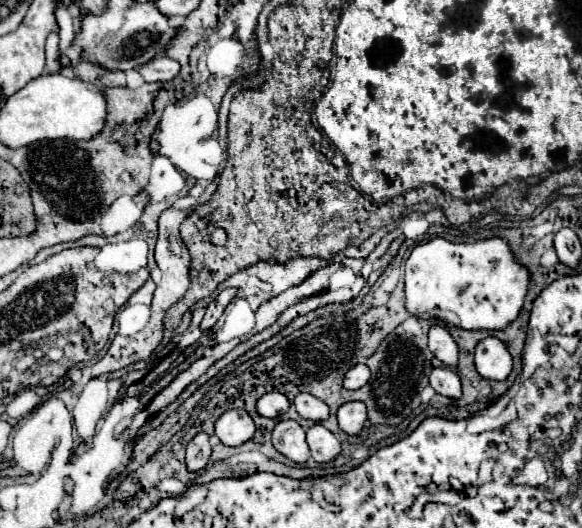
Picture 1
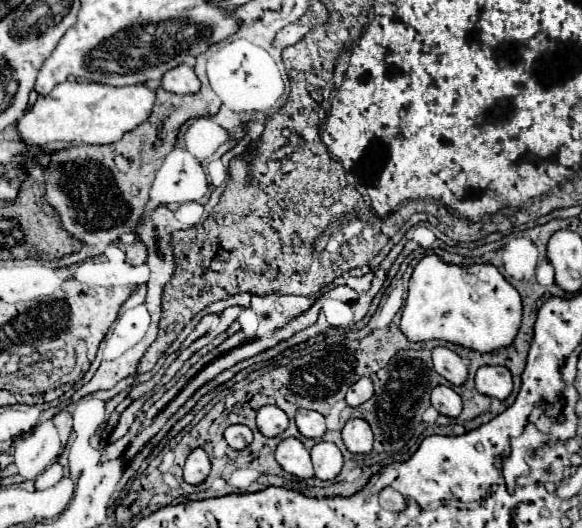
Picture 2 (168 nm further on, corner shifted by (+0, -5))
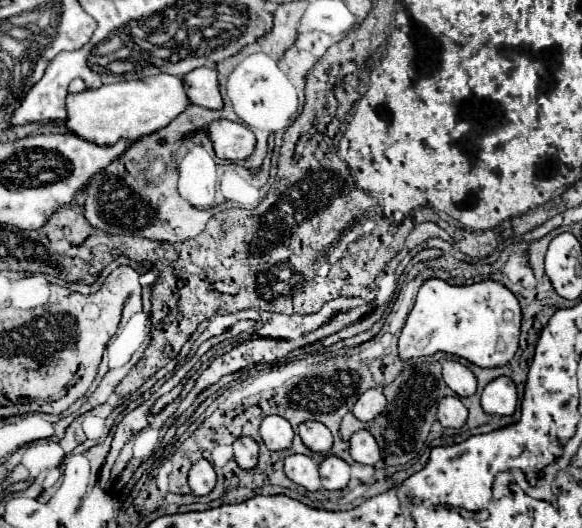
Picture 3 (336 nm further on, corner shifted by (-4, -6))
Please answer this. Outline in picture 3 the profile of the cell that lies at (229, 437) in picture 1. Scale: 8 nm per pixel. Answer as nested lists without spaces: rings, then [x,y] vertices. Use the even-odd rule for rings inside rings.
[[[239,438],[235,444],[233,444],[233,450],[235,450],[235,462],[239,468],[243,470],[253,470],[257,466],[257,456],[259,456],[259,446],[253,438]]]

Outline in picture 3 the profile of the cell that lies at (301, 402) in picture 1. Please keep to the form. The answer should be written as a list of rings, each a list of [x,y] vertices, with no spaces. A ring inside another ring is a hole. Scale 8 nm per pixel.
[[[303,422],[299,426],[299,436],[303,440],[303,444],[317,454],[327,454],[333,446],[333,436],[329,432],[329,428],[321,422]]]

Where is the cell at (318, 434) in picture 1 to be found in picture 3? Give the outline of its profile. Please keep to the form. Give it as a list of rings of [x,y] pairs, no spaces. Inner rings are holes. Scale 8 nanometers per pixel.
[[[327,456],[319,466],[319,474],[325,490],[343,490],[349,482],[349,472],[351,472],[349,464],[337,456]]]

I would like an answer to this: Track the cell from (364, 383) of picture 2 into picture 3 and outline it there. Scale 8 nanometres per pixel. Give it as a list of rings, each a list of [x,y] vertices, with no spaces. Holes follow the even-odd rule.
[[[371,388],[367,390],[355,404],[353,408],[353,416],[361,422],[369,422],[373,418],[377,418],[379,414],[385,412],[385,396],[383,396],[383,388]]]

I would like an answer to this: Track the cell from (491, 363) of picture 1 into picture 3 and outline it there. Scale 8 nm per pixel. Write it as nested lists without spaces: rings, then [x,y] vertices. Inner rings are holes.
[[[501,376],[499,380],[491,380],[491,384],[487,384],[483,394],[481,394],[481,406],[483,406],[485,414],[511,416],[515,412],[515,408],[517,408],[517,388],[515,388],[513,380],[507,378],[507,376]]]

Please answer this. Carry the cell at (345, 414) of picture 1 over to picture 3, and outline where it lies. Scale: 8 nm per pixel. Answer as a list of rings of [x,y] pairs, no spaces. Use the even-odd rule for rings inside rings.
[[[359,430],[351,436],[351,458],[359,464],[377,464],[381,460],[379,446],[375,444],[375,438],[367,430]]]

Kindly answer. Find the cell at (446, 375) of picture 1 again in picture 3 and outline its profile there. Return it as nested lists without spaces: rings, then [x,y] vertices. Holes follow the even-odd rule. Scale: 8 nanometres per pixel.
[[[447,396],[439,402],[437,418],[445,428],[461,428],[467,420],[467,408],[457,396]]]

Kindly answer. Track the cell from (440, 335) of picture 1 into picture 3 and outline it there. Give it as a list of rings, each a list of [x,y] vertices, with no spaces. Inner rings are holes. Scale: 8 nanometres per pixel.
[[[447,360],[443,364],[443,380],[459,398],[473,396],[477,390],[477,380],[473,372],[455,360]]]

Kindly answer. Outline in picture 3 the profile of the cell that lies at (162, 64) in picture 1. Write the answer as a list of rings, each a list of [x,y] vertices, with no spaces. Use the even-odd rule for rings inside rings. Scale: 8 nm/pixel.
[[[203,66],[185,76],[187,84],[187,96],[191,96],[191,102],[209,108],[209,110],[221,110],[223,98],[219,92],[219,78],[217,70],[213,66]]]

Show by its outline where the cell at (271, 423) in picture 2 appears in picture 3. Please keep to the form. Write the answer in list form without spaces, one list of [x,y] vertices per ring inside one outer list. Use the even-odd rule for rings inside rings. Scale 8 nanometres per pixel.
[[[267,416],[261,422],[261,438],[263,438],[265,446],[273,452],[287,450],[293,440],[291,424],[281,416]]]

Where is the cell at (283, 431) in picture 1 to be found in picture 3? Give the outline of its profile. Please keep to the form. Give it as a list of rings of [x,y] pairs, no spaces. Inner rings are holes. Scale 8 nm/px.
[[[301,454],[287,456],[285,458],[285,476],[309,492],[317,492],[323,488],[321,480],[319,480],[317,464],[309,456],[301,456]]]

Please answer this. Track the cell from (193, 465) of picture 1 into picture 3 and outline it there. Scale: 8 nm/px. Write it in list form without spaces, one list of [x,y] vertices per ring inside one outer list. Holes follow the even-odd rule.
[[[199,460],[193,464],[193,468],[189,470],[189,486],[193,490],[195,496],[205,496],[215,488],[217,476],[213,466],[207,460]]]

